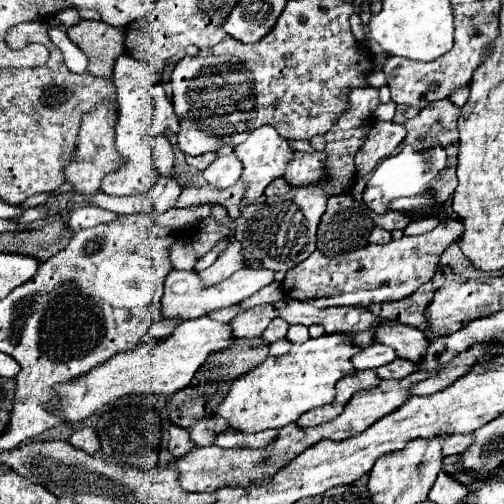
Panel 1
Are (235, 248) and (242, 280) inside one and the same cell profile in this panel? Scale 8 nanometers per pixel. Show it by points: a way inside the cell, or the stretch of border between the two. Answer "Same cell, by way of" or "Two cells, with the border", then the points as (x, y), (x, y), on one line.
Two cells, with the border (199, 274), (205, 285), (213, 286), (223, 281), (223, 279), (228, 279), (233, 273), (248, 268), (249, 264)

